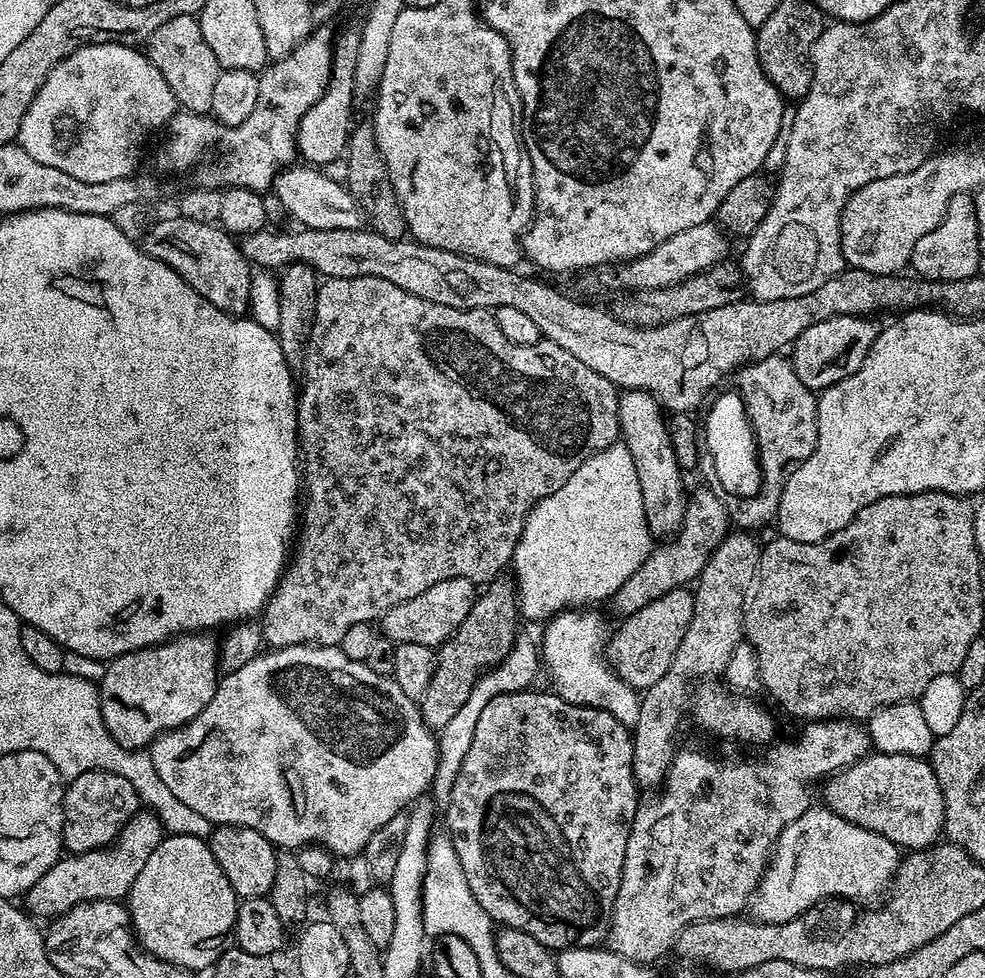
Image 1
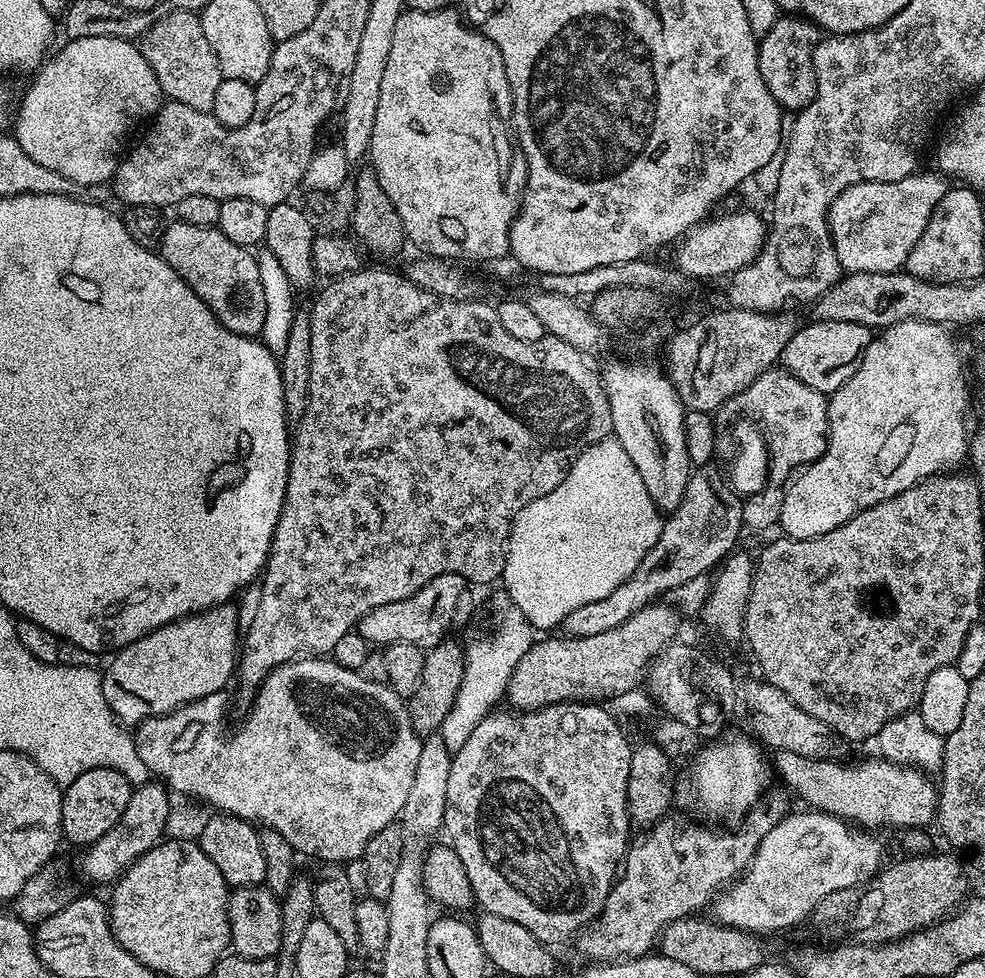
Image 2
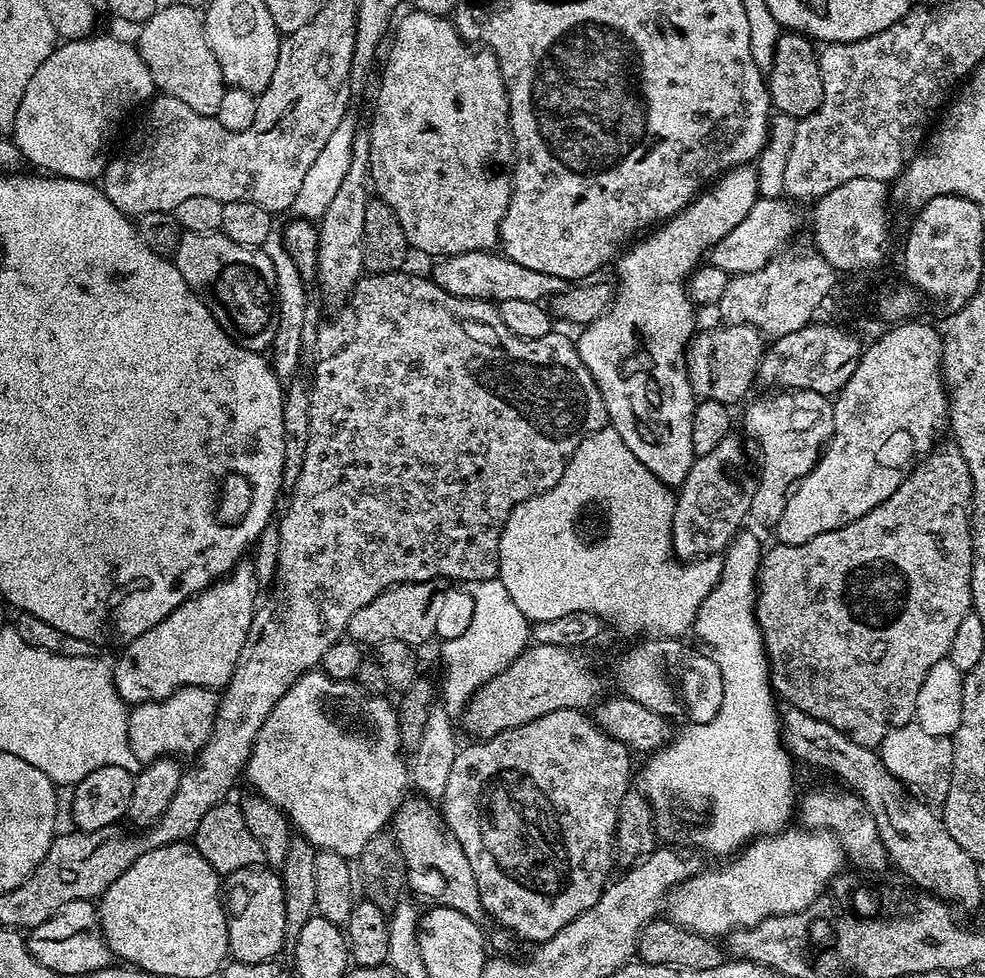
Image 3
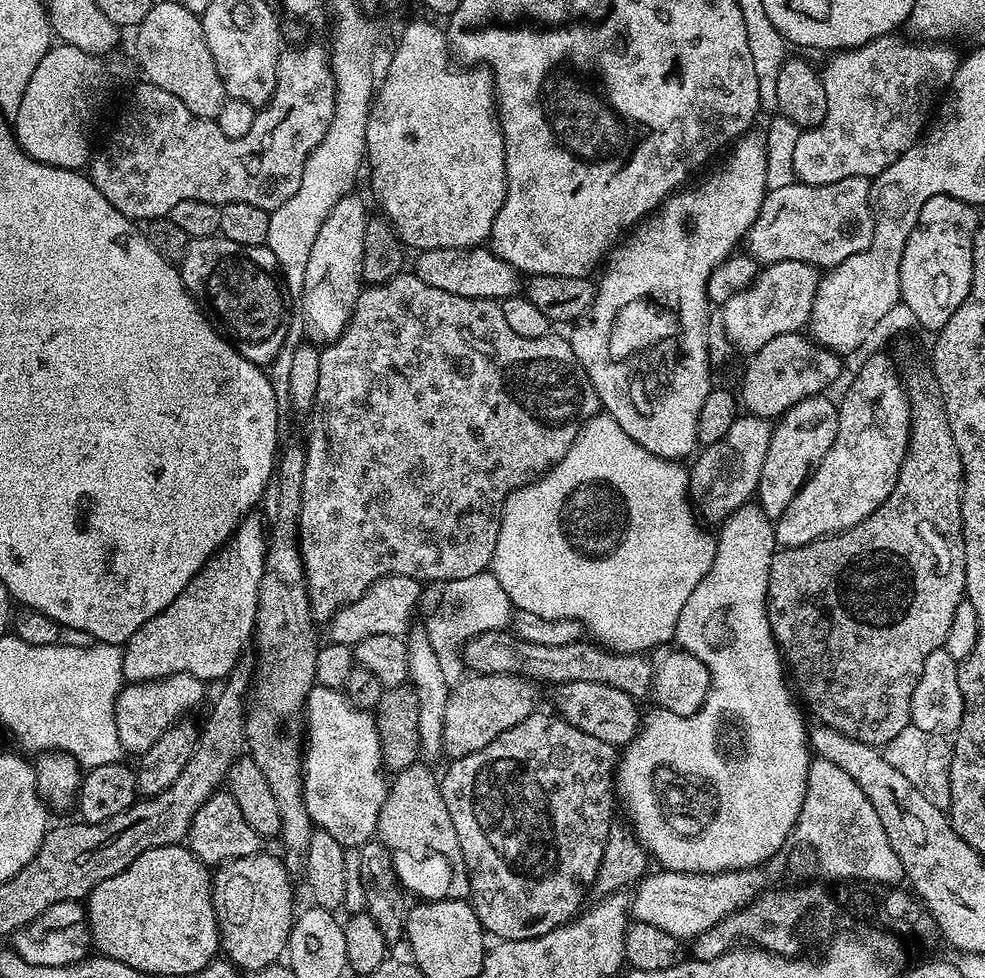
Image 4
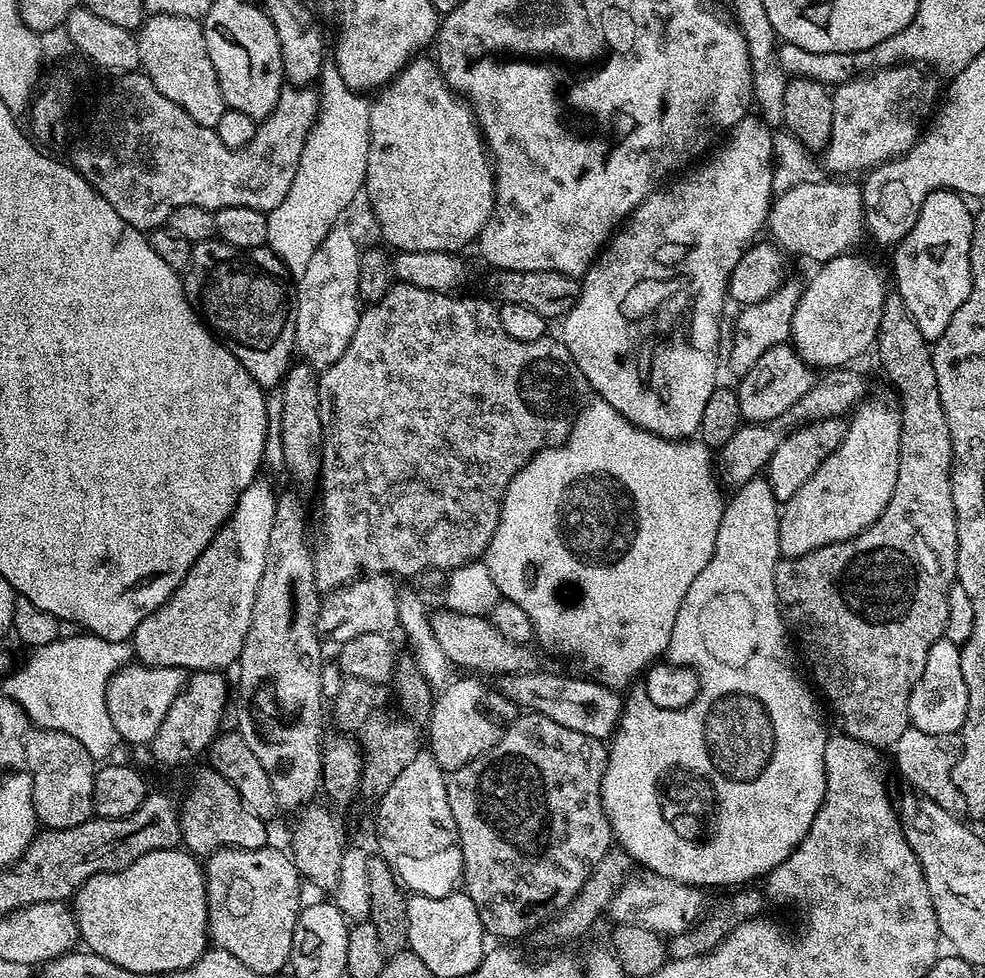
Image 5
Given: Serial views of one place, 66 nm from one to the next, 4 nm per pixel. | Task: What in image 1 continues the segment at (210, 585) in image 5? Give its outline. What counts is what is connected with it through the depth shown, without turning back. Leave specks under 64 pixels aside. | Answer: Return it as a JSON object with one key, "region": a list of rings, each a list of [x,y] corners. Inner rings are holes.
{"region":[[[189,632],[183,636],[173,636],[163,644],[155,644],[142,650],[127,652],[116,659],[107,661],[104,677],[98,680],[100,689],[100,713],[106,730],[114,738],[116,744],[123,748],[144,750],[151,745],[156,737],[170,731],[171,728],[181,728],[190,722],[214,698],[218,683],[218,667],[220,649],[218,640],[203,632]]]}

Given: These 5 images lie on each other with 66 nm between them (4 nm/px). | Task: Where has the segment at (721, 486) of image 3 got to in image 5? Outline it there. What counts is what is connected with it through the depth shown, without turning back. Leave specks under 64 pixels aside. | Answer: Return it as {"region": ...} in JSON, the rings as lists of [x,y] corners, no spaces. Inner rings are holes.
{"region":[[[832,370],[821,375],[812,388],[806,390],[806,394],[802,394],[802,398],[794,402],[794,406],[790,406],[786,414],[778,414],[778,418],[770,422],[741,423],[734,438],[730,438],[730,442],[726,442],[715,453],[714,472],[719,483],[724,486],[729,484],[729,489],[735,490],[740,485],[757,479],[767,469],[776,447],[792,433],[793,428],[814,420],[831,420],[851,413],[856,405],[865,399],[866,393],[864,393],[863,378],[856,372],[848,371],[852,370]]]}

